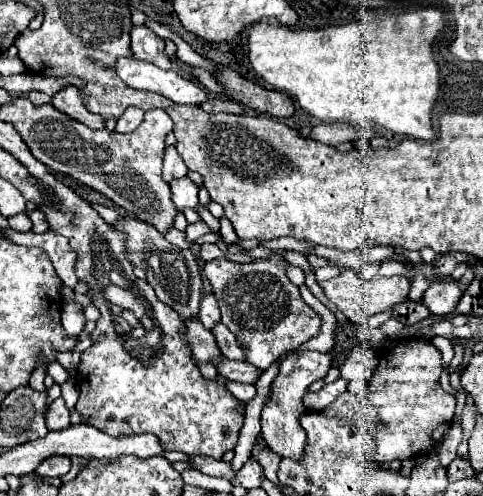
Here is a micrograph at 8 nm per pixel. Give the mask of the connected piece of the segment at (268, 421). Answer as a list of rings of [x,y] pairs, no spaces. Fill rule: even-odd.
[[[294,352],[280,364],[280,374],[270,386],[270,400],[262,410],[262,438],[282,458],[302,458],[306,446],[306,432],[298,426],[298,418],[304,412],[302,396],[314,380],[326,376],[332,366],[332,356],[326,352]]]

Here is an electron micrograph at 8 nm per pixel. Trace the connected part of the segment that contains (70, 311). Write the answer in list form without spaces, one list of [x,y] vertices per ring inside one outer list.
[[[66,302],[62,308],[62,326],[66,328],[66,334],[80,334],[86,326],[86,318],[84,318],[84,308],[76,302]]]

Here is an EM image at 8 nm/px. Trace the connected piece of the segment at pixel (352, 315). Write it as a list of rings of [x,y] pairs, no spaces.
[[[344,270],[338,278],[331,278],[319,283],[326,298],[354,324],[358,326],[366,326],[368,320],[378,314],[384,312],[388,308],[392,308],[398,302],[404,302],[410,290],[410,282],[404,276],[392,276],[392,278],[384,278],[384,276],[374,276],[370,282],[362,282],[358,272],[354,270]]]

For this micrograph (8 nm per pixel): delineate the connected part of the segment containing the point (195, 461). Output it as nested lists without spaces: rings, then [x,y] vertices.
[[[190,456],[188,464],[190,464],[190,468],[194,468],[206,476],[216,476],[216,478],[224,478],[224,480],[232,480],[236,476],[236,472],[224,460],[214,460],[214,458],[206,458],[206,456]]]

